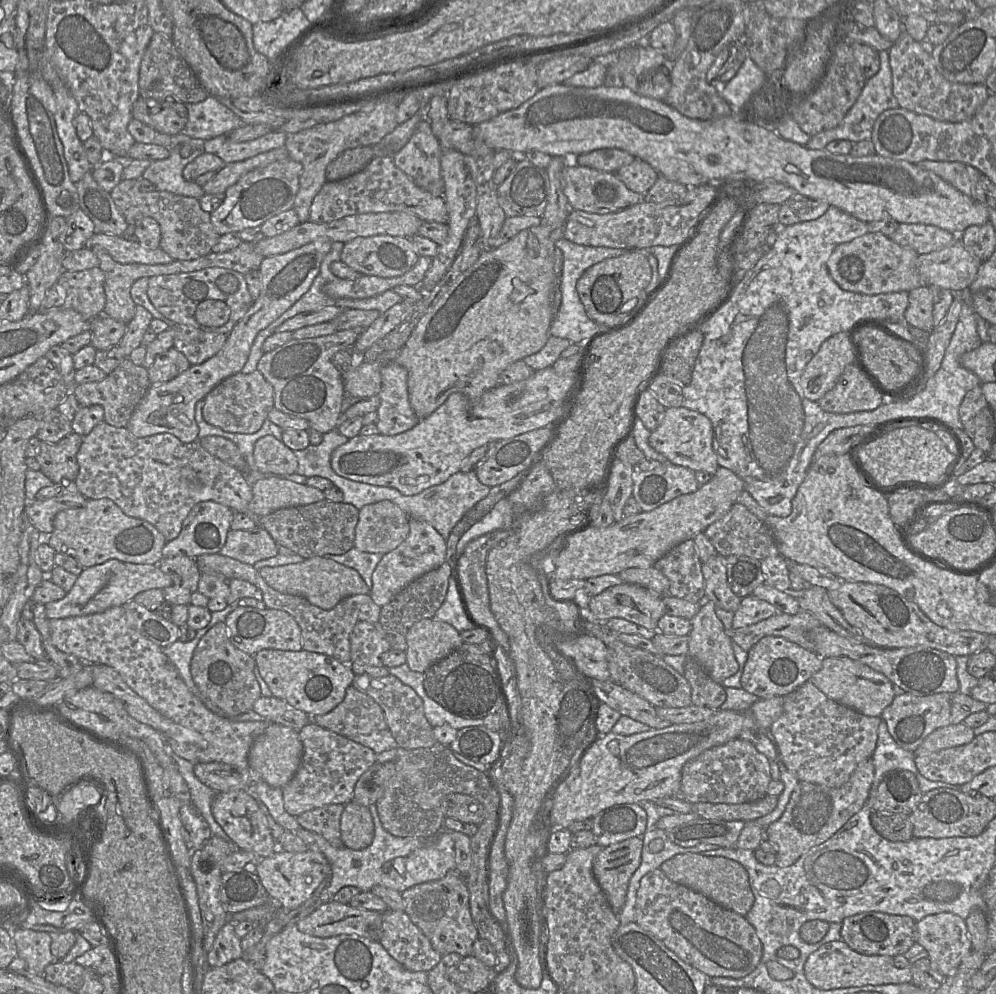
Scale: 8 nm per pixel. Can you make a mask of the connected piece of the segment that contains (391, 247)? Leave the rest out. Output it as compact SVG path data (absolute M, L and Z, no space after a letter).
M391 235L356 237L344 243L340 260L355 271L370 276L390 278L401 276L418 261L419 255L410 238Z

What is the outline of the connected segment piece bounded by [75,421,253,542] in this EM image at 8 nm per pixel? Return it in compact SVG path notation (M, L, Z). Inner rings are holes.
M102 421L83 437L77 452L77 462L79 473L75 483L79 493L87 499L111 499L126 515L152 524L167 542L178 537L185 518L200 502L214 501L231 508L235 513L250 513L253 491L244 474L211 455L197 440L184 443L169 433L136 437L126 427L114 427Z

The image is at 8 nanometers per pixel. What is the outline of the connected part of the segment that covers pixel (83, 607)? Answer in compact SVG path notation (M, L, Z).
M111 559L103 564L84 568L72 587L62 599L45 604L49 620L72 616L83 616L103 612L114 606L123 606L145 590L165 589L173 583L159 565L135 564Z

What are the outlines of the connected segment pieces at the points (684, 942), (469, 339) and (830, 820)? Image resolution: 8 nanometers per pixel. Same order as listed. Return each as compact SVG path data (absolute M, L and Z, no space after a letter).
M661 868L648 872L640 880L635 902L635 922L708 978L743 978L756 969L762 958L762 943L755 928L744 916L670 880Z
M539 225L519 232L507 243L496 249L484 250L478 260L455 279L435 307L418 322L404 346L391 362L397 363L407 370L409 401L420 420L430 416L451 394L456 392L464 394L470 402L478 401L484 392L500 383L500 375L508 366L537 353L545 346L550 336L549 330L553 320L553 293L556 287L553 252L556 248L555 242L560 238L563 238L563 229L551 231L550 228Z
M868 759L861 762L848 781L837 788L799 781L780 818L765 829L765 839L775 848L775 864L779 867L792 865L811 847L835 834L867 803L873 777L874 765L872 759Z

